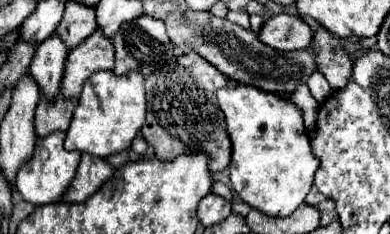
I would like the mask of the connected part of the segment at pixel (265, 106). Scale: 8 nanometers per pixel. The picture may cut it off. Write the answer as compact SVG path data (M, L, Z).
M250 85L224 87L216 95L232 139L230 181L234 191L244 203L270 217L292 215L304 203L320 165L310 151L300 109L292 101Z

